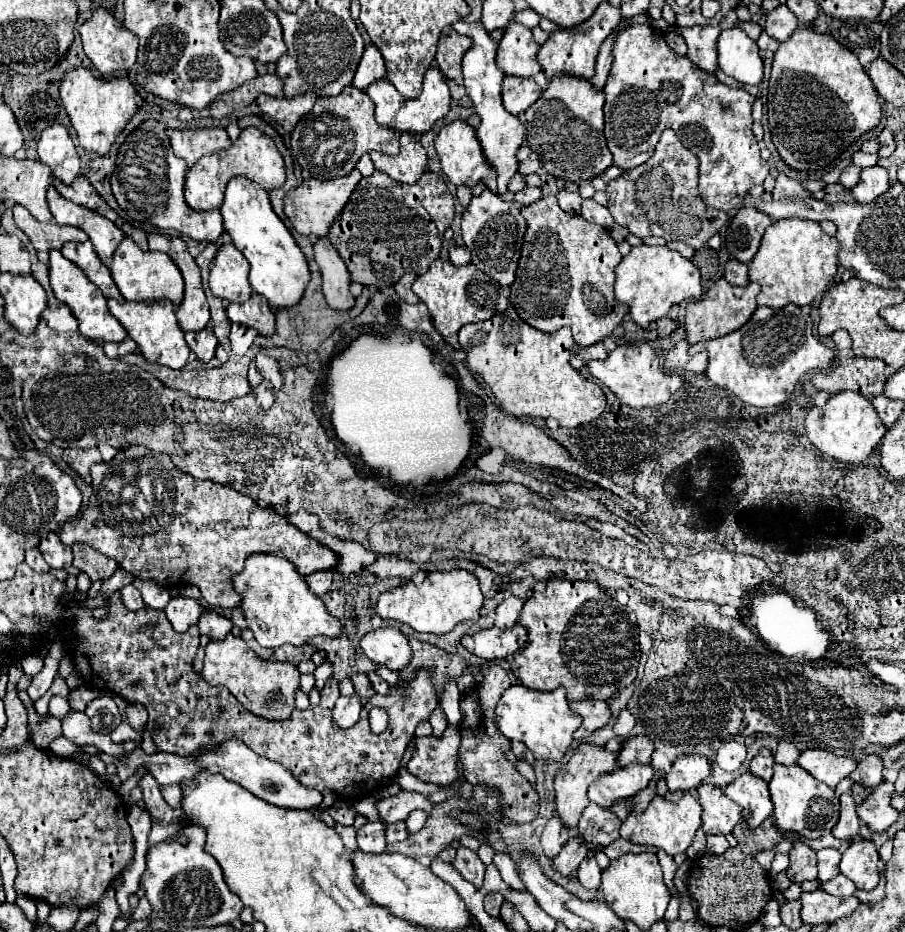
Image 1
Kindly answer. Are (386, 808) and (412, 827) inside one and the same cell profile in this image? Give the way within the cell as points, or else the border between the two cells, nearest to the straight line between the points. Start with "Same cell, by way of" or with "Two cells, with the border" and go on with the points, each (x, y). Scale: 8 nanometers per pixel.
Two cells, with the border (405, 822), (405, 819), (407, 819), (411, 811), (422, 809), (423, 811), (425, 811), (425, 813), (428, 814)

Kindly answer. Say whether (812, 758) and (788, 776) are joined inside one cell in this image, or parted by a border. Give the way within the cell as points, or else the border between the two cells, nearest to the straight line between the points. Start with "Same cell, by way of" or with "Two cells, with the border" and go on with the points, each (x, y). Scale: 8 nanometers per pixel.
Two cells, with the border (796, 764), (815, 777), (817, 781), (828, 785), (834, 790)

